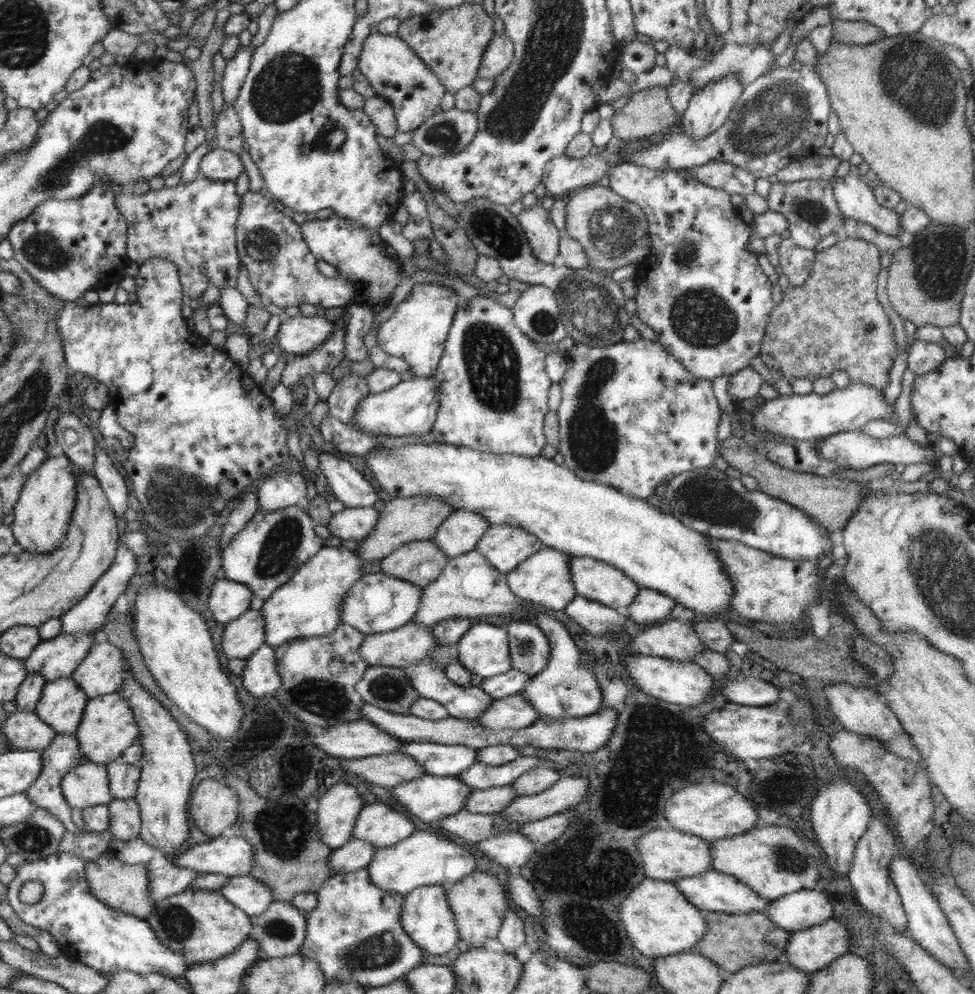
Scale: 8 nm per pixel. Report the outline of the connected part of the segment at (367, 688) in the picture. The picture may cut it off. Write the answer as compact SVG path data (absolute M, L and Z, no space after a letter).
M369 666L354 689L365 703L403 715L421 697L402 667Z

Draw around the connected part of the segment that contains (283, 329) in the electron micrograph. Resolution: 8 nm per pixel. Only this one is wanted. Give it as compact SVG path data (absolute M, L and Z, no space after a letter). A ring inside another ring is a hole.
M298 314L284 317L278 332L278 345L282 350L295 355L320 348L334 332L334 321L314 315Z

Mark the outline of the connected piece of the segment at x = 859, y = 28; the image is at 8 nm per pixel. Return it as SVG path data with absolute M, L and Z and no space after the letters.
M836 20L832 40L837 44L868 45L884 39L876 26L865 21Z

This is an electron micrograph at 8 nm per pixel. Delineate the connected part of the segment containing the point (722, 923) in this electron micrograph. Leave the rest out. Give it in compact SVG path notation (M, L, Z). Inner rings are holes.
M700 909L700 913L708 923L708 930L692 952L698 952L714 961L725 975L738 973L748 965L780 960L790 940L791 933L778 927L764 912L728 914Z

